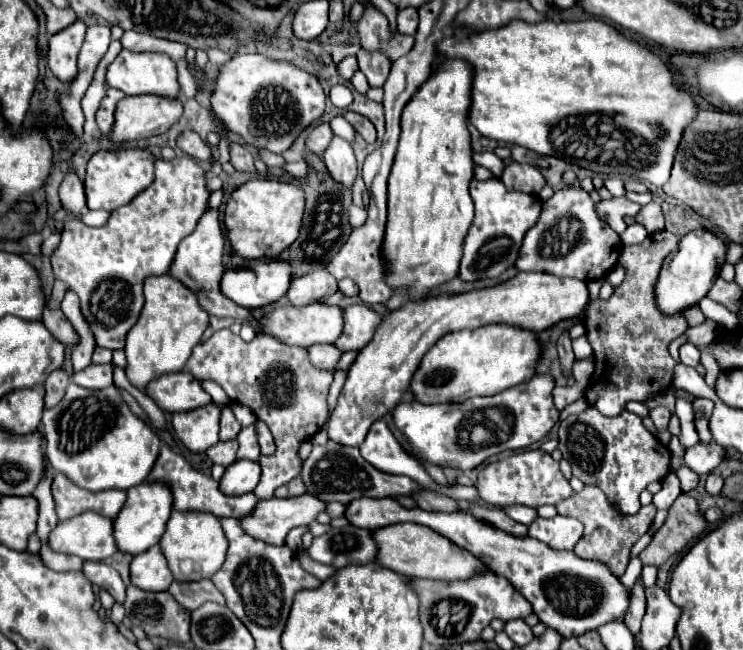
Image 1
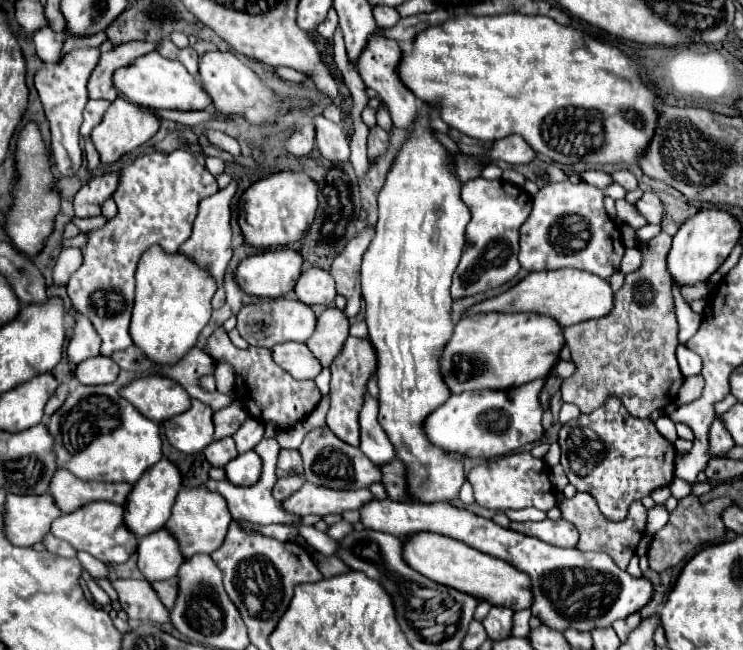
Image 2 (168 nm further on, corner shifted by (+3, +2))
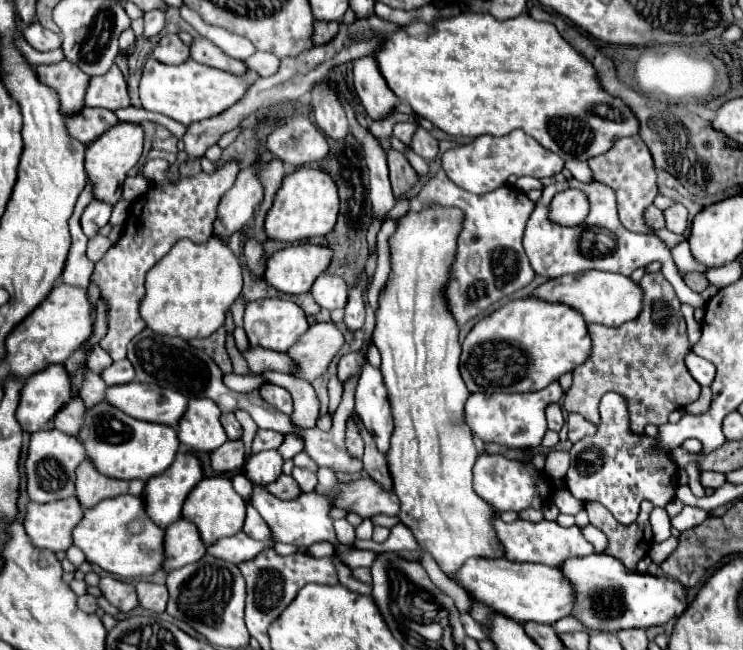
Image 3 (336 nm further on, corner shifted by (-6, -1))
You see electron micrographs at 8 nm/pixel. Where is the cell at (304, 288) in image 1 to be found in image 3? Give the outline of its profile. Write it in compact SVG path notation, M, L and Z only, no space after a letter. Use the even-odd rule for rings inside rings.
M324 273L312 285L312 295L322 309L344 309L348 303L348 285L342 277Z

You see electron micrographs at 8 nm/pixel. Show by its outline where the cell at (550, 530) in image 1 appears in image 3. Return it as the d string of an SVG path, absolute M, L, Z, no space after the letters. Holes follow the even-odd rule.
M500 517L494 519L494 529L498 531L498 539L504 547L506 559L516 561L516 563L544 563L550 567L560 567L566 559L572 557L586 557L594 553L592 543L586 541L582 531L574 527L560 527L556 521L540 521L540 523L530 523L530 521L514 521L514 523L504 523Z

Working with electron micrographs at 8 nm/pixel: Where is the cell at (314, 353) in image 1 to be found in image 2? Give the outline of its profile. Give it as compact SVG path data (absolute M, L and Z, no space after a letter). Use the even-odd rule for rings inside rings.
M303 342L277 344L277 348L273 348L273 360L297 380L315 378L321 372L321 362Z

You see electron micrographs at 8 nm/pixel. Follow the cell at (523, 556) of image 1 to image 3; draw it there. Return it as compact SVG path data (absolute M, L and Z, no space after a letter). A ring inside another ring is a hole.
M588 555L582 559L568 559L562 571L574 589L578 591L578 615L586 627L596 631L620 631L620 629L648 629L664 625L686 611L686 587L668 577L654 577L648 573L628 571L622 561L612 555Z

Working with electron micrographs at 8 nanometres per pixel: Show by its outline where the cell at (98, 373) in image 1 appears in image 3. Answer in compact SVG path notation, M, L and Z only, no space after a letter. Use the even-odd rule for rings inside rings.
M128 359L116 361L116 363L112 363L112 365L102 373L102 379L104 379L106 385L130 383L130 381L134 381L134 367L130 365Z

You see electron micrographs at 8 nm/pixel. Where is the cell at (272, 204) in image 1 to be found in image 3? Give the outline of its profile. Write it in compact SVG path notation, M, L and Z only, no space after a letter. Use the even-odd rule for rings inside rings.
M302 167L294 173L286 175L278 195L274 197L274 205L266 215L266 235L268 239L296 243L310 237L320 237L332 231L336 225L336 217L340 211L340 199L334 179L322 169Z

